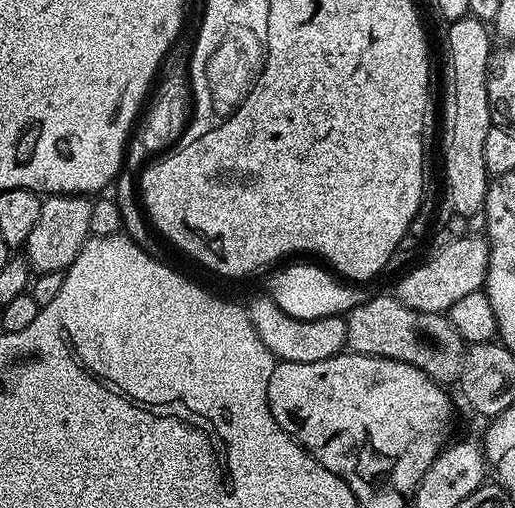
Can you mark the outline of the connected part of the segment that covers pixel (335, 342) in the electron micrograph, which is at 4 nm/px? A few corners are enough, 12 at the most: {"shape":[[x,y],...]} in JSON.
{"shape":[[269,295],[248,305],[278,361],[316,363],[347,348],[345,316],[293,317]]}

